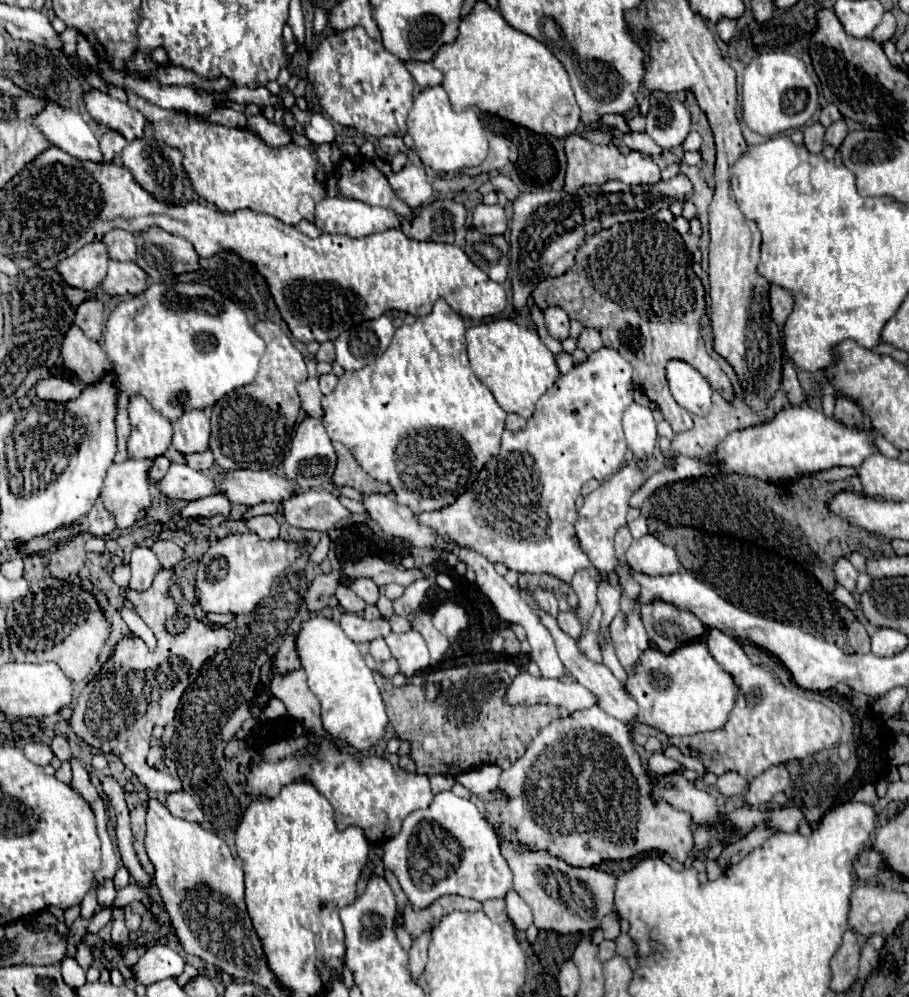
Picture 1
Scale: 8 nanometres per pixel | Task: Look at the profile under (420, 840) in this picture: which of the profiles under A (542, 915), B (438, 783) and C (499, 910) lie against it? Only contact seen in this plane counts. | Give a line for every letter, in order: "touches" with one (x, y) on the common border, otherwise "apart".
A: touches (505, 860)
B: touches (443, 791)
C: touches (493, 898)

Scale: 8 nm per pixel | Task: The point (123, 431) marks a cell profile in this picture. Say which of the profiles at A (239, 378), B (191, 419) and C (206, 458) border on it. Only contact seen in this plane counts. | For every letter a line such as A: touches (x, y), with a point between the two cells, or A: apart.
A: touches (123, 389)
B: apart
C: apart

